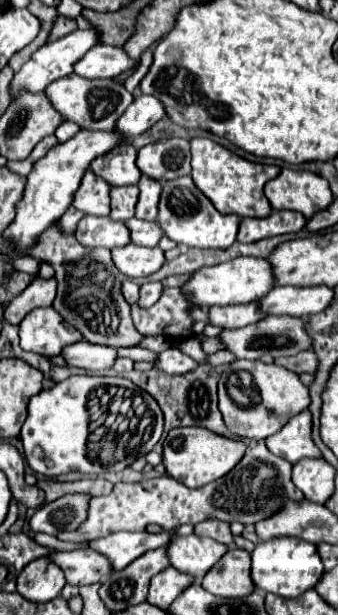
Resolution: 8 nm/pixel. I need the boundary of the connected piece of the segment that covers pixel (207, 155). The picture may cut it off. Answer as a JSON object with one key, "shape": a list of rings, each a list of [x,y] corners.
{"shape":[[[192,139],[192,179],[196,187],[212,201],[212,205],[220,213],[236,213],[238,217],[266,217],[272,207],[268,199],[264,197],[264,185],[266,181],[274,179],[280,169],[276,165],[260,165],[250,163],[232,151],[224,149],[222,145],[214,143],[212,139]]]}

